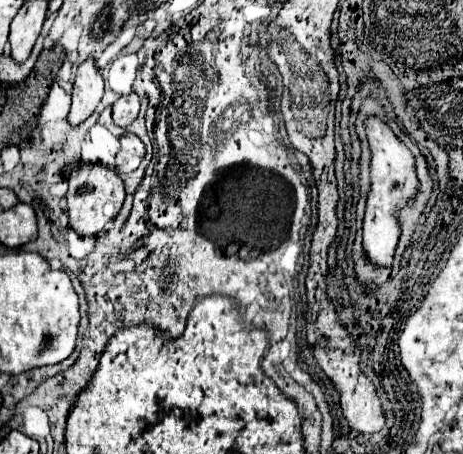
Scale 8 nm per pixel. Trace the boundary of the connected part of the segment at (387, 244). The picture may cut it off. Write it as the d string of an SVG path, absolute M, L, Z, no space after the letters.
M366 119L366 133L370 141L372 151L372 191L368 195L366 205L366 217L364 217L364 251L368 259L376 265L390 265L394 247L398 243L400 225L394 217L394 211L404 207L410 197L416 195L416 173L414 173L414 157L412 153L396 139L392 129L378 121L378 119Z

